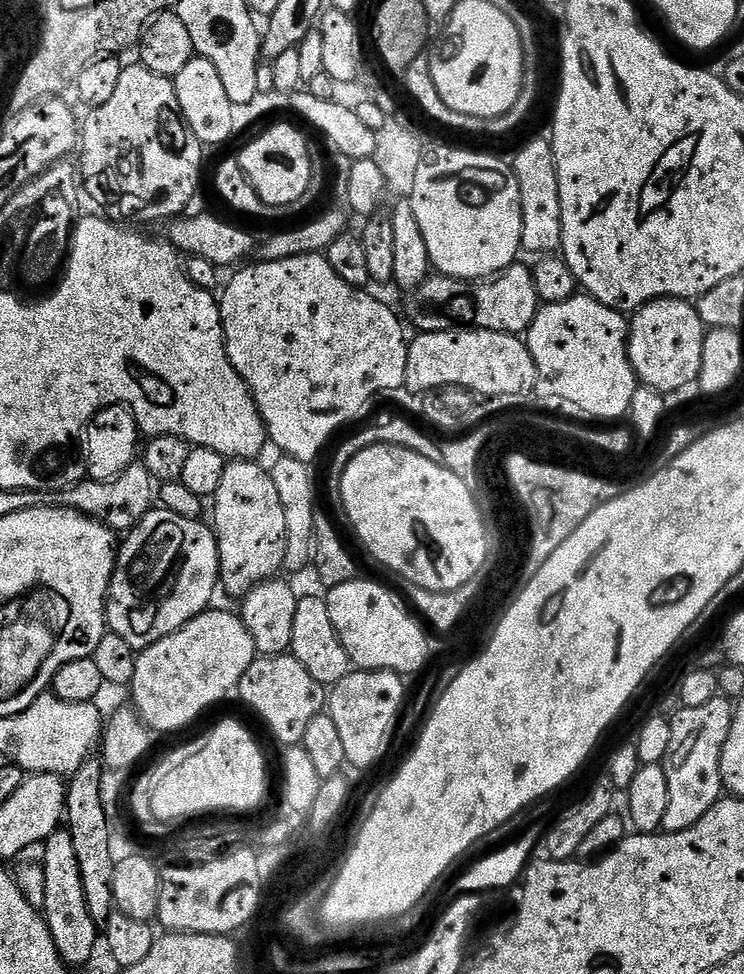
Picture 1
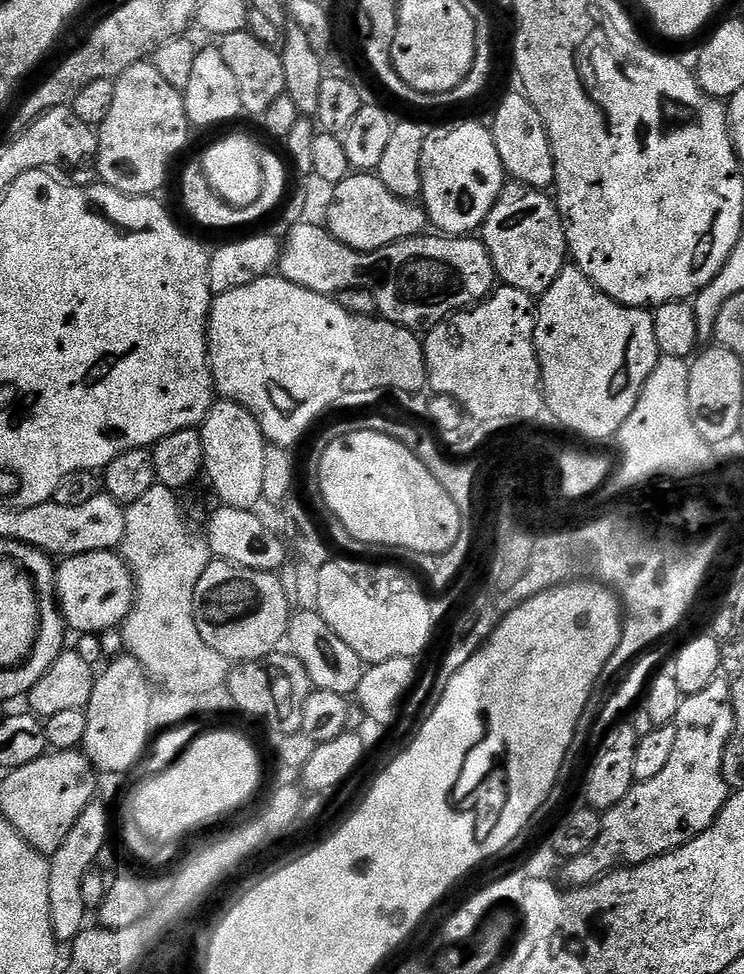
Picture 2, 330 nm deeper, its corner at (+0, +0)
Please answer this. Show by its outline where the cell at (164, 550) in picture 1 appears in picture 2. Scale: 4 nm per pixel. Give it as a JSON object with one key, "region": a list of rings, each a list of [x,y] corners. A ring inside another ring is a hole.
{"region":[[[115,551],[78,554],[59,561],[56,569],[56,602],[60,606],[60,615],[63,616],[65,625],[71,631],[73,628],[76,634],[101,634],[108,629],[119,629],[132,610],[135,598],[136,584],[132,571]]]}

